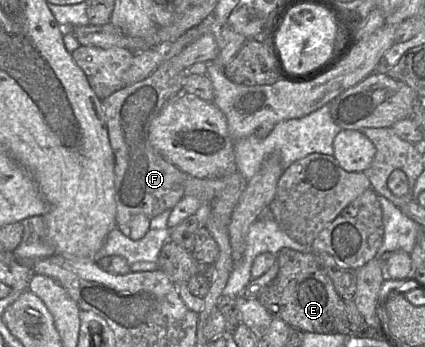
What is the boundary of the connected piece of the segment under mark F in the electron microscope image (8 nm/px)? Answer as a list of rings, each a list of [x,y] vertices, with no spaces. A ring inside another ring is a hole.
[[[192,28],[172,43],[164,45],[165,60],[160,66],[141,82],[125,86],[102,100],[106,119],[109,142],[114,154],[114,188],[116,202],[116,228],[130,238],[129,222],[135,215],[143,214],[149,219],[171,210],[185,195],[184,182],[190,176],[166,160],[149,143],[148,126],[165,104],[176,95],[182,93],[183,70],[179,70],[179,54],[182,50],[199,37],[198,28]]]

